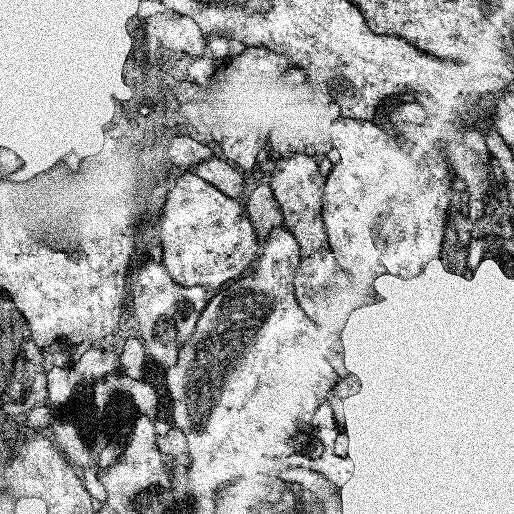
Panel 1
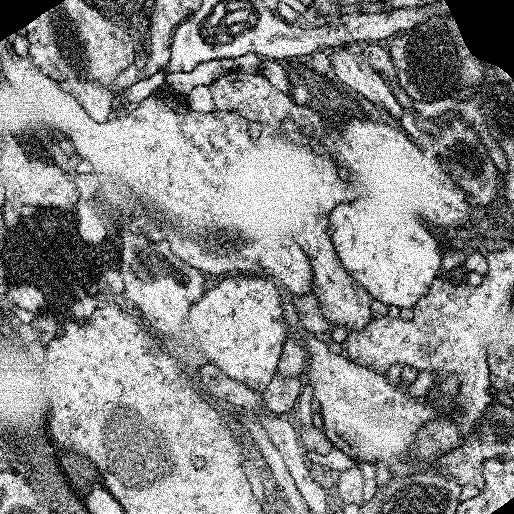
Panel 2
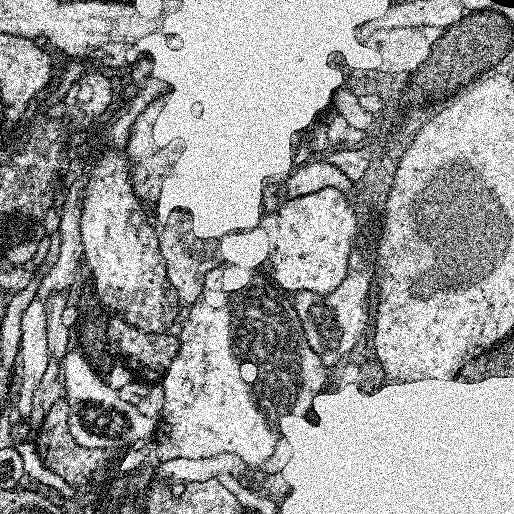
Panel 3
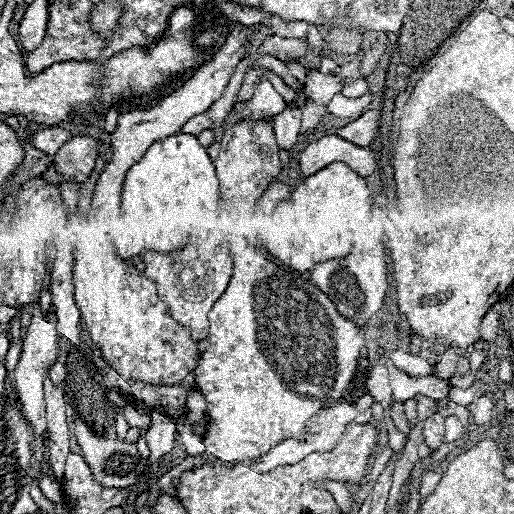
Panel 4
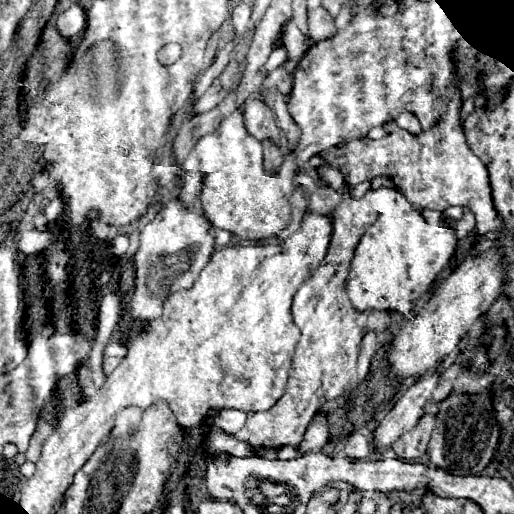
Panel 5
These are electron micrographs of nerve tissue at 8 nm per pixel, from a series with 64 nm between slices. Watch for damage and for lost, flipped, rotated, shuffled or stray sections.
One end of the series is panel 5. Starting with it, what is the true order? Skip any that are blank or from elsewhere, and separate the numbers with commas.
5, 2, 1, 3, 4

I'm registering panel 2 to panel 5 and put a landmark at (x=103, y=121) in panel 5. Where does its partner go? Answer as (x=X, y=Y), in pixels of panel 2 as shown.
(x=129, y=404)

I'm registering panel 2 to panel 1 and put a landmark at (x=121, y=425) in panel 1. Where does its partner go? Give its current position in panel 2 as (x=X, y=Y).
(x=57, y=228)

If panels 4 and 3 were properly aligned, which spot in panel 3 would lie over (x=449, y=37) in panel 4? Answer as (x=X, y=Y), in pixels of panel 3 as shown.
(x=464, y=92)

